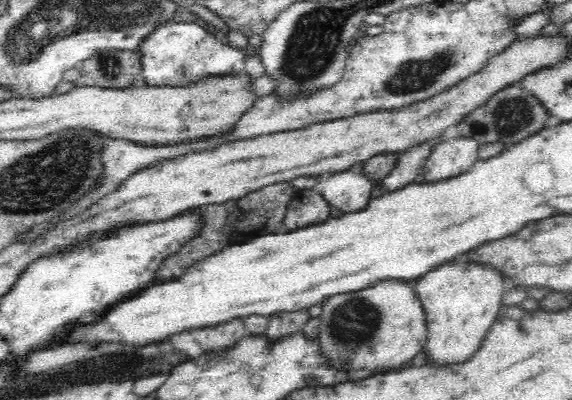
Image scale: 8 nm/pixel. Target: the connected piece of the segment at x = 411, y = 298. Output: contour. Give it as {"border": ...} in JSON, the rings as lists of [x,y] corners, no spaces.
{"border":[[[382,277],[372,285],[350,293],[339,293],[323,301],[320,313],[319,338],[323,353],[338,361],[348,361],[352,370],[367,368],[374,372],[407,365],[415,355],[425,349],[428,341],[427,317],[418,293],[409,287],[406,280]]]}

